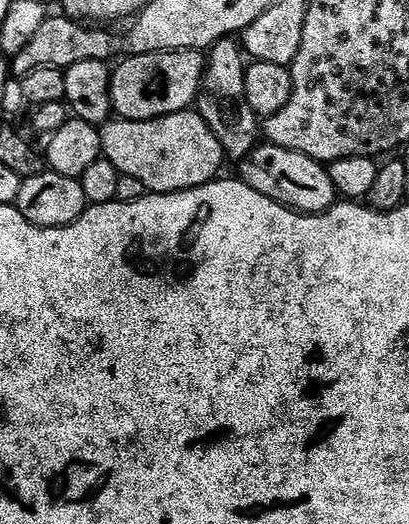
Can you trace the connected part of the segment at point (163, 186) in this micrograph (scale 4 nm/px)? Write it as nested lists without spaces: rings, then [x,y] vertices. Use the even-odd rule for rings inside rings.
[[[197,110],[172,111],[159,114],[157,117],[122,117],[119,119],[122,119],[119,123],[117,121],[111,121],[101,128],[103,156],[118,171],[119,176],[127,175],[128,177],[136,177],[136,181],[143,183],[147,192],[157,193],[159,195],[171,195],[177,191],[191,191],[197,187],[204,186],[205,183],[213,183],[215,179],[219,178],[221,171],[218,170],[221,169],[222,163],[224,164],[222,146],[220,145],[220,141],[216,141],[212,129],[208,129],[208,125],[203,121],[202,116],[198,114]]]

